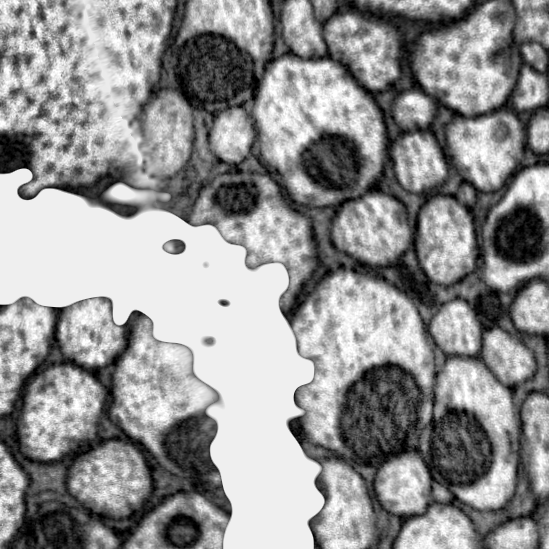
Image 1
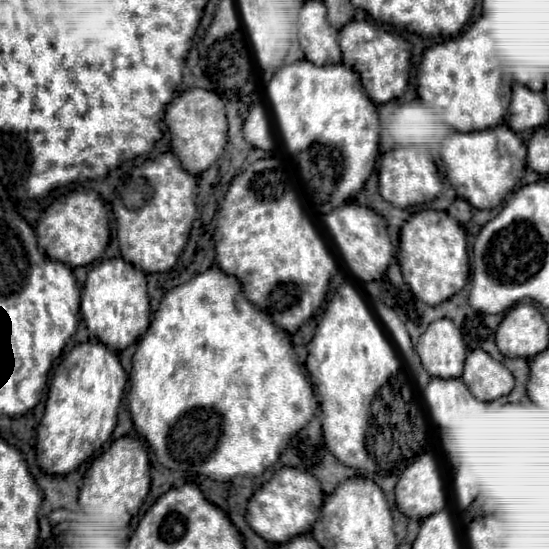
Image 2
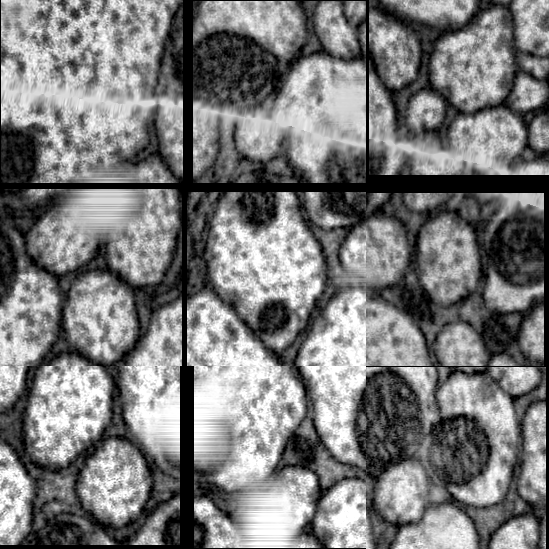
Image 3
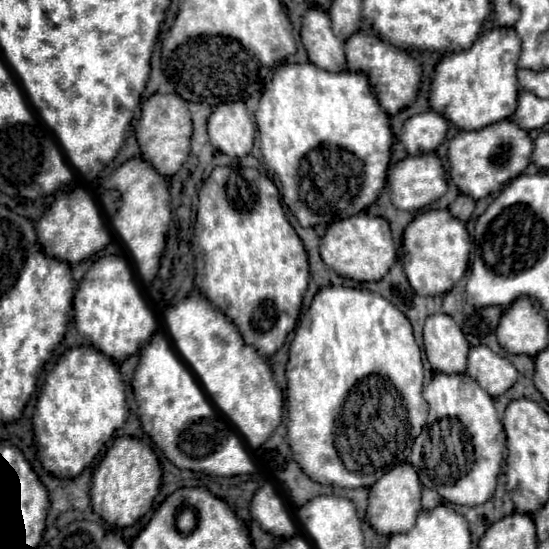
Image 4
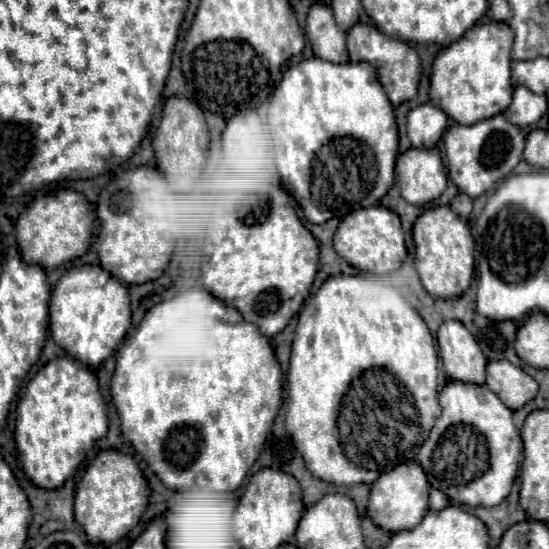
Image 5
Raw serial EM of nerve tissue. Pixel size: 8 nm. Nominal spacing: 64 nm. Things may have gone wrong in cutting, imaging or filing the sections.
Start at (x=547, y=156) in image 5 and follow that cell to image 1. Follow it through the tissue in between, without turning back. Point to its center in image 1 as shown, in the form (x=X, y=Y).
(x=543, y=130)

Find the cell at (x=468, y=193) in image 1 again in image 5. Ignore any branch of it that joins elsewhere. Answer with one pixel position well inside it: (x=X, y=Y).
(x=463, y=205)

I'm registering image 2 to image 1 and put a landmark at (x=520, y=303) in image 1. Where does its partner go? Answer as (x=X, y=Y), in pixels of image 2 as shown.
(x=505, y=323)

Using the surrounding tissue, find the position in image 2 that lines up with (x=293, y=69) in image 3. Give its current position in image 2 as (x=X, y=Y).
(x=276, y=78)

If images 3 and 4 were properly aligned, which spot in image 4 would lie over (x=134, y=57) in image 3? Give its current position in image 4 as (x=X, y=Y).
(x=117, y=65)

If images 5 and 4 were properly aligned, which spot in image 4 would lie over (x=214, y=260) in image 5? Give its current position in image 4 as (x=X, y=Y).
(x=209, y=256)

